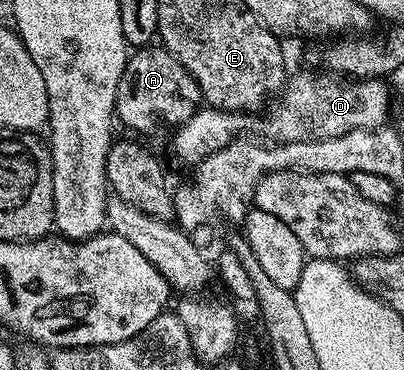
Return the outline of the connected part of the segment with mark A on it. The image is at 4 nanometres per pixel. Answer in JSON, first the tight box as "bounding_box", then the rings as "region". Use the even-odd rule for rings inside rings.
{"bounding_box":[116,43,203,133],"region":[[[153,43],[130,52],[123,79],[119,79],[116,120],[137,133],[153,133],[160,125],[176,127],[187,123],[187,119],[197,113],[203,98],[196,91],[185,93],[185,81],[187,85],[187,74],[179,59],[160,44]]]}

